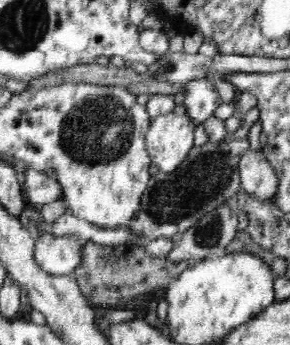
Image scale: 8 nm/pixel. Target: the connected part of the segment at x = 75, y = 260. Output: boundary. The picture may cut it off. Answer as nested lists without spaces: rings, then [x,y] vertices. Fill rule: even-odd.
[[[46,231],[41,236],[35,237],[35,261],[47,273],[55,276],[73,275],[74,269],[79,267],[81,263],[82,247],[79,238],[67,234],[66,236],[53,236],[52,233]]]

